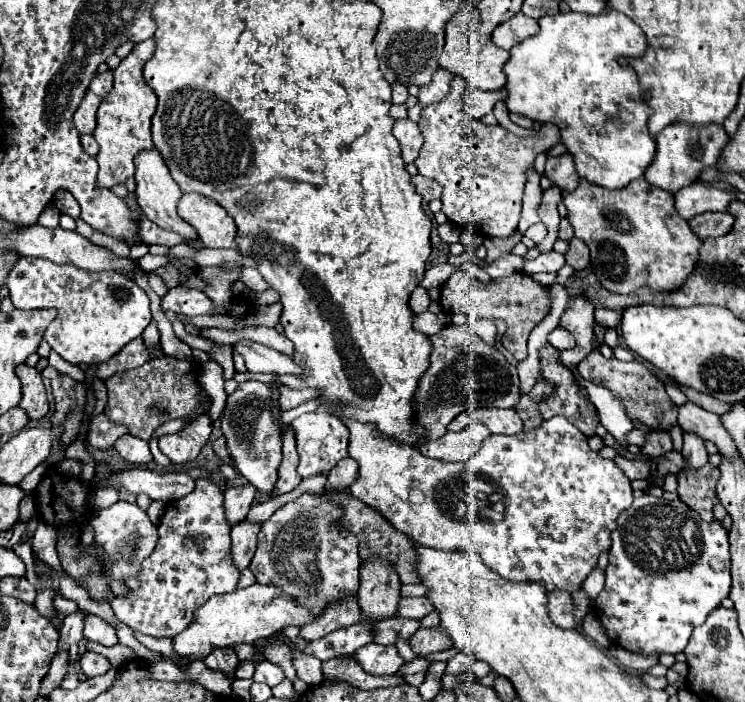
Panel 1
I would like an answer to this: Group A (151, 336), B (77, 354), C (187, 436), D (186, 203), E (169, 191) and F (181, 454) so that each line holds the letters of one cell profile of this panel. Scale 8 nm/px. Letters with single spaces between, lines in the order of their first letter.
A
B
C F
D
E

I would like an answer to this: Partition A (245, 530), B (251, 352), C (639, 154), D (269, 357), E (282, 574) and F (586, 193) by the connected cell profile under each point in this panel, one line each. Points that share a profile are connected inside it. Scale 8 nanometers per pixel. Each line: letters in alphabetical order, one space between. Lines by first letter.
A
B D
C
E
F

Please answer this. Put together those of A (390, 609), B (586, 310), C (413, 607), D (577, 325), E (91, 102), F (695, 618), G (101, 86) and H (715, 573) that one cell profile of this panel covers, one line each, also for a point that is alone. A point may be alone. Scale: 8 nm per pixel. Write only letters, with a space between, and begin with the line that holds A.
A
B D
C
E
F H
G

